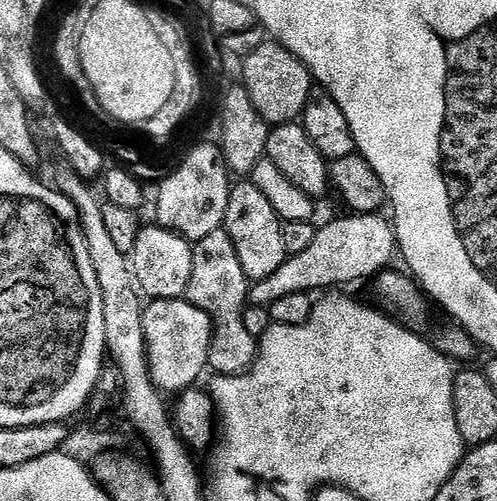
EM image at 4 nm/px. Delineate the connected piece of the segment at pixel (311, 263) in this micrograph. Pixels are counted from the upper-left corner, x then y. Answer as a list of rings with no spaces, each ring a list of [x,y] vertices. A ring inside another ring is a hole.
[[[345,214],[342,220],[333,220],[330,224],[321,224],[315,234],[315,242],[303,254],[295,254],[285,259],[283,266],[271,274],[271,278],[256,281],[249,290],[249,304],[254,308],[268,308],[269,305],[279,302],[287,294],[320,293],[322,290],[337,290],[340,284],[353,284],[356,280],[372,281],[378,272],[386,271],[398,255],[397,234],[388,219],[384,220],[381,214]]]

